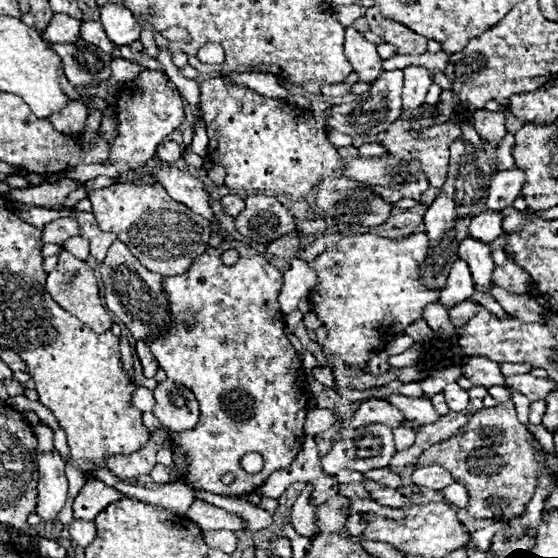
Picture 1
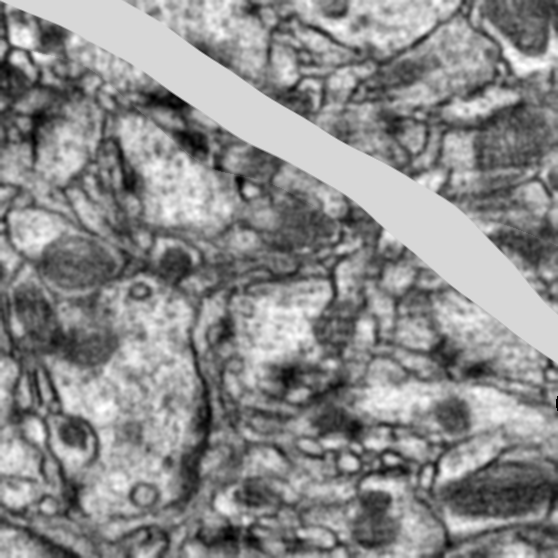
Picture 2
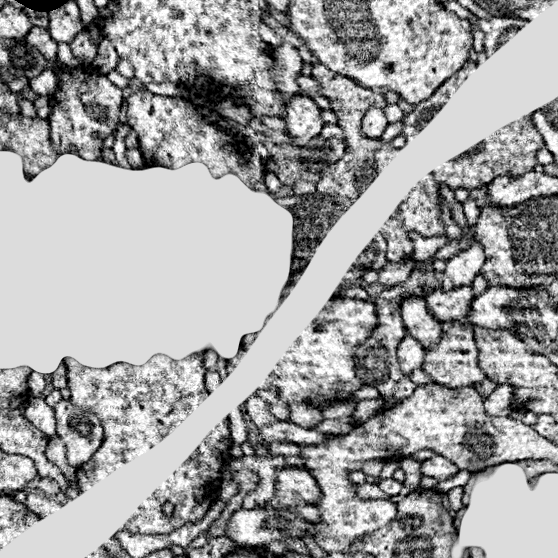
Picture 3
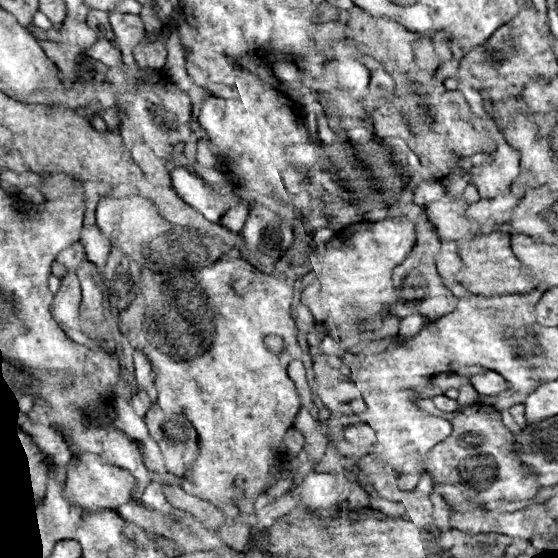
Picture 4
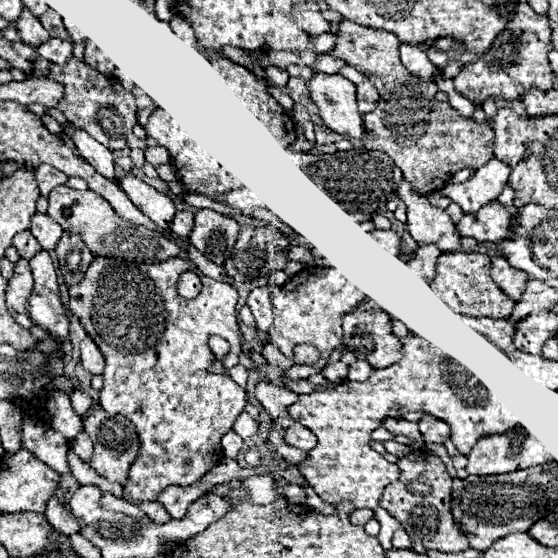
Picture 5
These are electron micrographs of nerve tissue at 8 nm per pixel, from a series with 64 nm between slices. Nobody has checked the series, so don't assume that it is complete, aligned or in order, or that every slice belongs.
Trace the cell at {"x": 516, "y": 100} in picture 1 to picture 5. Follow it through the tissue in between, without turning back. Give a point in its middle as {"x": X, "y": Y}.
{"x": 553, "y": 102}

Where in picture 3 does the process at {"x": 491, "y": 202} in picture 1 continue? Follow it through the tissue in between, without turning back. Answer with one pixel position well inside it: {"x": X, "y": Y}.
{"x": 461, "y": 271}

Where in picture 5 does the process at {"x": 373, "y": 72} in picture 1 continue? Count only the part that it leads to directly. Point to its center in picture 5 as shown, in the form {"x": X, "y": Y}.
{"x": 335, "y": 96}

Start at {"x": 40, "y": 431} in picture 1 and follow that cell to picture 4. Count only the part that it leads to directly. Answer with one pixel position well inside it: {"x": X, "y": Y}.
{"x": 60, "y": 519}

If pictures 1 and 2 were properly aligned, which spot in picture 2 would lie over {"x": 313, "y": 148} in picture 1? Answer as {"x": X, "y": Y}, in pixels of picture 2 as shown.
{"x": 224, "y": 199}

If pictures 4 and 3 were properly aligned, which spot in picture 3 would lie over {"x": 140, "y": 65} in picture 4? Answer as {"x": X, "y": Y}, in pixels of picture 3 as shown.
{"x": 73, "y": 54}

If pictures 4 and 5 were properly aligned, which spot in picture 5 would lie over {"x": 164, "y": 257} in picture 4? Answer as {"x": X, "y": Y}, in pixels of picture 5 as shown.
{"x": 113, "y": 253}

